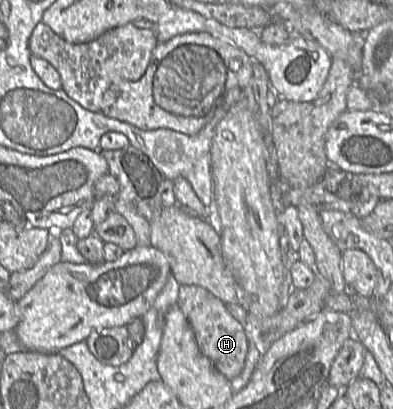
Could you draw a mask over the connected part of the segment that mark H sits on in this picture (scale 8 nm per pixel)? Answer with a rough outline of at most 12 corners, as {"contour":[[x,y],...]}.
{"contour":[[180,285],[176,305],[199,350],[228,380],[249,340],[226,304]]}

